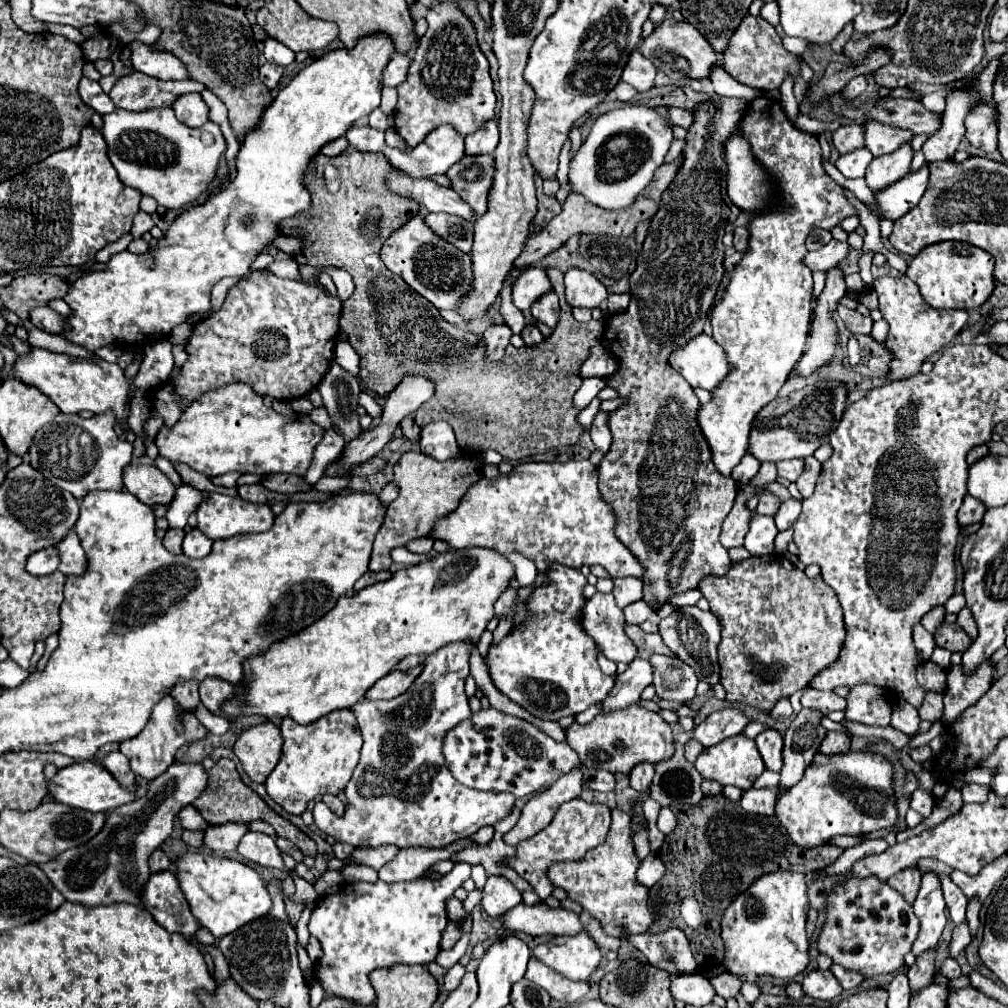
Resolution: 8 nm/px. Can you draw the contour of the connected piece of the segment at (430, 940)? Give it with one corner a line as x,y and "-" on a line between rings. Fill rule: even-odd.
455,864
451,874
441,876
439,880
417,878
411,882
351,882
341,886
339,892
325,894
317,900
315,910
311,912
309,932
321,942
323,958
315,962
315,976
321,984
327,998
345,998
361,1006
373,1006
377,996
369,984
369,974
377,968
389,968
393,964
431,964
441,952
441,934
447,928
447,910
445,902
453,896
457,888
471,876
471,864

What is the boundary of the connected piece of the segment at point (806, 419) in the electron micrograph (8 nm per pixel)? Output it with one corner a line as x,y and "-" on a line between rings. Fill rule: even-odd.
823,380
805,386
785,398
773,400
753,422
749,436
749,454
759,462
779,462
789,458
807,458
825,444
831,432
837,428
843,412
847,408
847,388
841,380

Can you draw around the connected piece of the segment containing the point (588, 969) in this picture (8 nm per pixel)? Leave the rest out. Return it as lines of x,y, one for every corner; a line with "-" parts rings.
587,932
555,936
533,948
533,956
571,980
587,980
601,962
601,952

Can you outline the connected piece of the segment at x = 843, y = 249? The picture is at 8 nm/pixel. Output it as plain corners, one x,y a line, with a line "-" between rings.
831,240
829,244
825,244
823,248
815,250
815,252
807,252
805,256
805,264
817,272
817,270
831,270
835,268
841,260
845,260
851,252
851,246
847,242
837,244
835,240

